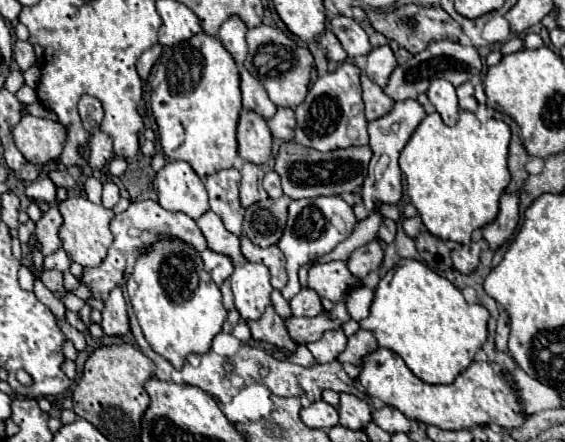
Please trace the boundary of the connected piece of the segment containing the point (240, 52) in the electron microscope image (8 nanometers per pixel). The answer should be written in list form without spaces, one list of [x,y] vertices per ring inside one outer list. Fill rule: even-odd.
[[[231,16],[231,20],[225,20],[217,34],[219,40],[223,42],[223,46],[233,54],[233,58],[239,66],[243,66],[243,60],[247,56],[245,34],[247,34],[247,26],[243,24],[243,20],[239,20],[239,16]]]

